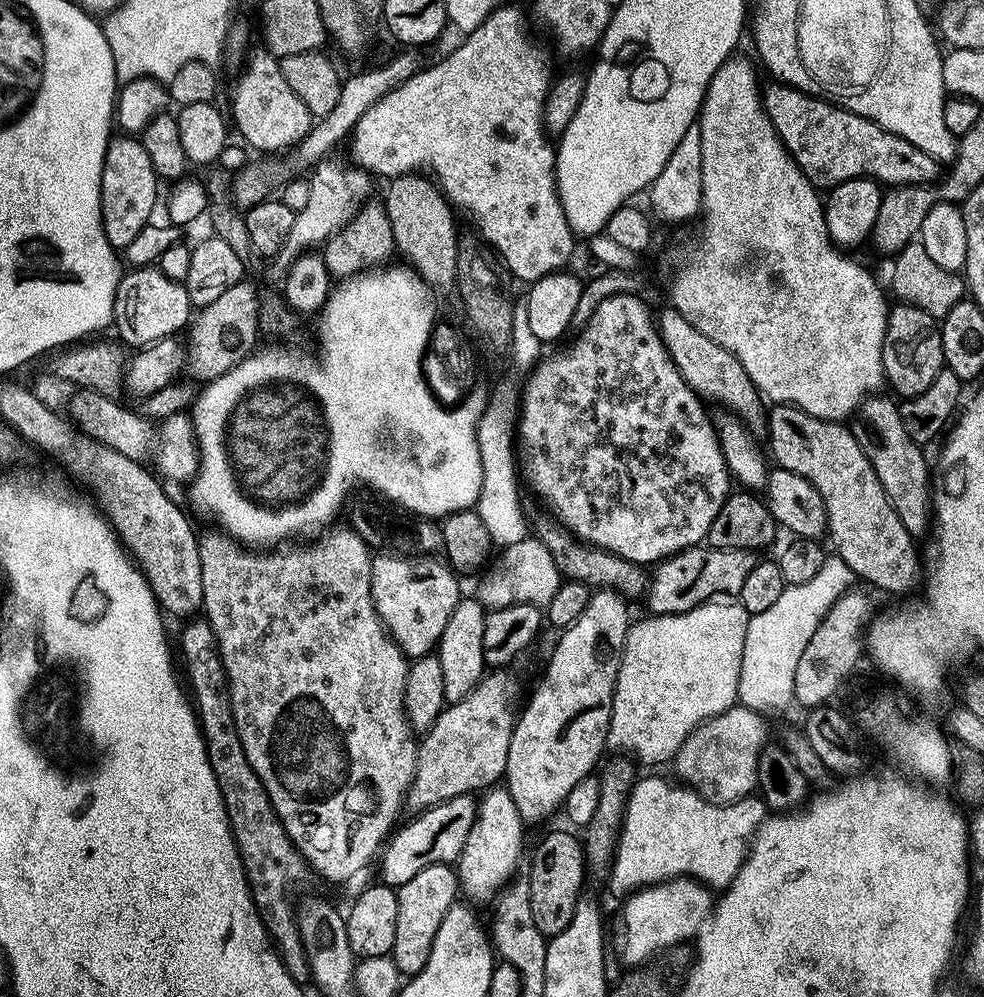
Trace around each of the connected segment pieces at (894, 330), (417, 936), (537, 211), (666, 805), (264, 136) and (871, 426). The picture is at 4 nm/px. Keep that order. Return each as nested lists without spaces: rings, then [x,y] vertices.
[[[897,303],[888,314],[888,329],[884,339],[884,379],[897,397],[922,394],[944,369],[943,342],[933,317],[911,304]]]
[[[447,864],[426,866],[426,870],[414,874],[410,882],[399,885],[396,897],[398,930],[394,933],[394,946],[390,955],[400,973],[411,978],[422,970],[422,966],[426,966],[426,958],[430,958],[430,946],[434,946],[434,934],[438,934],[438,926],[442,926],[442,918],[446,918],[450,906],[457,903],[457,869]]]
[[[505,3],[485,18],[473,32],[467,33],[464,41],[449,54],[445,60],[440,60],[437,64],[421,67],[406,82],[402,82],[394,90],[390,90],[378,102],[374,102],[358,118],[356,129],[350,137],[352,144],[351,163],[357,168],[364,169],[369,174],[377,177],[388,176],[395,178],[408,173],[419,173],[422,168],[429,168],[435,183],[441,192],[448,197],[448,203],[453,209],[468,212],[470,219],[476,223],[476,228],[500,251],[500,256],[504,259],[504,264],[520,280],[535,282],[541,280],[543,276],[549,276],[551,272],[559,272],[569,267],[572,255],[576,252],[576,240],[572,228],[568,225],[568,219],[564,213],[564,207],[560,205],[560,193],[556,191],[556,148],[547,132],[544,130],[544,99],[548,96],[550,87],[550,75],[548,76],[548,60],[544,57],[544,52],[532,41],[532,36],[528,33],[528,24],[524,21],[524,12],[514,5]]]
[[[660,776],[637,779],[624,805],[624,819],[608,882],[619,898],[665,880],[691,878],[712,890],[723,890],[744,865],[744,857],[760,823],[766,818],[766,805],[753,794],[733,804],[712,804],[683,783],[671,784]]]
[[[265,50],[254,53],[249,58],[244,73],[237,78],[236,89],[232,92],[232,116],[230,112],[230,120],[235,131],[237,128],[244,135],[243,143],[249,149],[257,148],[260,152],[280,152],[283,148],[295,149],[296,144],[302,142],[302,138],[306,138],[306,134],[310,134],[314,123],[314,118],[310,114],[310,110],[306,110],[302,98],[298,98],[298,94],[294,94],[294,90],[290,90],[286,77],[283,76],[280,69],[280,60]]]
[[[873,394],[860,405],[858,412],[864,415],[864,434],[859,441],[903,526],[913,538],[920,538],[924,531],[924,535],[929,531],[934,516],[930,499],[930,460],[928,464],[925,449],[906,434],[899,403],[891,395],[884,395]]]

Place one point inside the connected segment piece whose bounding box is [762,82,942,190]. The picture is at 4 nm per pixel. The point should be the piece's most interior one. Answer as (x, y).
(830, 144)

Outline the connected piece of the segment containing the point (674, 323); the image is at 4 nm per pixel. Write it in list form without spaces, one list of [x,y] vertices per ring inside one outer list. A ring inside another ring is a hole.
[[[665,307],[664,313],[659,313],[658,327],[660,337],[664,339],[664,345],[668,348],[668,353],[672,355],[672,361],[678,366],[678,370],[684,375],[684,380],[691,386],[701,399],[713,400],[716,404],[721,404],[724,408],[729,408],[733,417],[739,418],[749,429],[763,429],[766,424],[766,407],[756,387],[750,382],[746,370],[742,370],[742,362],[730,354],[718,342],[706,338],[682,314],[678,314],[675,308]]]

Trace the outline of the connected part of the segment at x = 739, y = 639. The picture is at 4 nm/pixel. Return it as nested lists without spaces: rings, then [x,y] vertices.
[[[711,600],[700,604],[694,610],[680,612],[678,615],[646,616],[646,619],[629,627],[628,636],[622,651],[619,664],[618,678],[615,682],[614,702],[611,708],[611,726],[608,731],[608,748],[618,750],[620,754],[642,760],[646,764],[668,763],[675,757],[676,752],[684,744],[686,738],[700,725],[727,709],[735,707],[739,696],[737,694],[738,682],[741,678],[742,650],[745,648],[746,630],[748,629],[751,613],[747,612],[740,603],[732,600]]]

